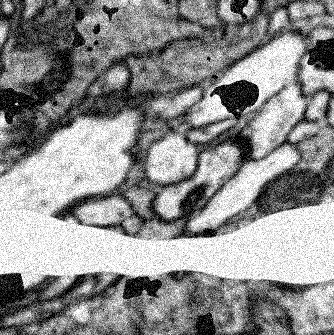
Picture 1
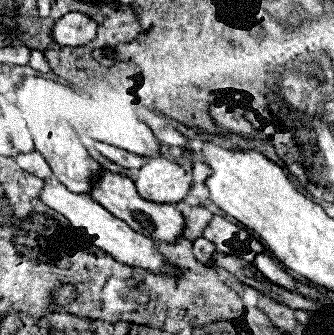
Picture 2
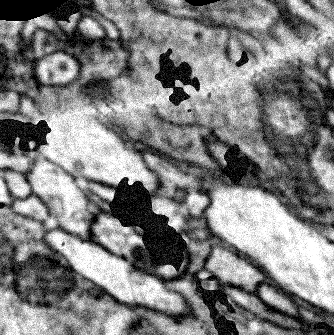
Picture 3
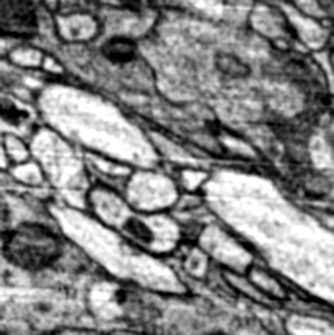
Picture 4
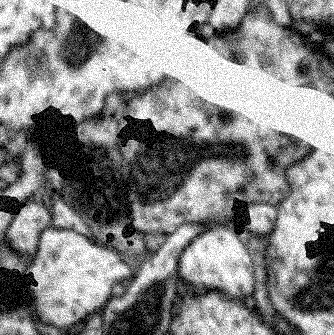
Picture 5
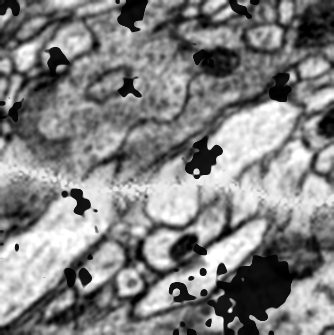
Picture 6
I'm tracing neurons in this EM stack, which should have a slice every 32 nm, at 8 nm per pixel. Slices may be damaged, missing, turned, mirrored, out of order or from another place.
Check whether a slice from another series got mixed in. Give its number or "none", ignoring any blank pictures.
5

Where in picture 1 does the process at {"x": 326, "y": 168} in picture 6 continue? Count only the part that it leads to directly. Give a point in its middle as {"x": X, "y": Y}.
{"x": 316, "y": 111}

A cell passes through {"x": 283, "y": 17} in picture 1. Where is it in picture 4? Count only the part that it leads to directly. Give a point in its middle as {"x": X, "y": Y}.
{"x": 52, "y": 66}

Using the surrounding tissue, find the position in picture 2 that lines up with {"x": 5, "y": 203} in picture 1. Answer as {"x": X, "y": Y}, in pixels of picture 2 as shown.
{"x": 328, "y": 248}

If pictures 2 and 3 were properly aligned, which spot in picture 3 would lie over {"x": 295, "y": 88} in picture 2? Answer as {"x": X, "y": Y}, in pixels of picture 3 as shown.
{"x": 285, "y": 113}

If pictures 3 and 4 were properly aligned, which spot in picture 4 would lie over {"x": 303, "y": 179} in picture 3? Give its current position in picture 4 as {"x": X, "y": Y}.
{"x": 299, "y": 160}

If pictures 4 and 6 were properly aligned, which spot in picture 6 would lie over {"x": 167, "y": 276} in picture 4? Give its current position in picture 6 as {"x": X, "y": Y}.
{"x": 159, "y": 290}

